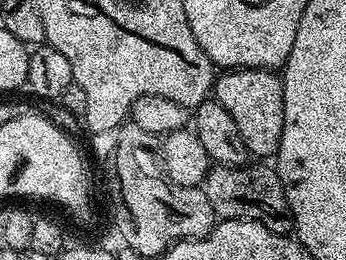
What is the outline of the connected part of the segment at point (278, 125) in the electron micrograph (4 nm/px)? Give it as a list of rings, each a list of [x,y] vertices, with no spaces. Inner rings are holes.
[[[263,67],[228,69],[215,80],[214,98],[234,117],[234,125],[246,141],[249,156],[275,156],[284,132],[284,81],[275,70]]]

